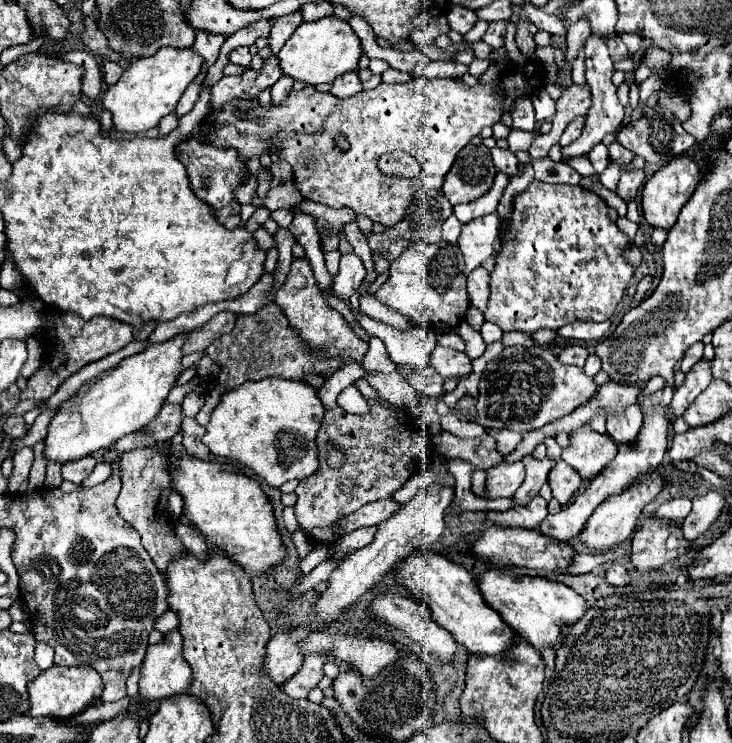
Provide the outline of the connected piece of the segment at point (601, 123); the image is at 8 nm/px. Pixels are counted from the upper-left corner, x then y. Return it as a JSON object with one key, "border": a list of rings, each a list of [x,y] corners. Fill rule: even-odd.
{"border":[[[589,35],[587,43],[585,43],[585,77],[587,77],[587,83],[593,91],[593,107],[587,111],[587,121],[585,121],[585,131],[581,135],[581,139],[573,141],[571,145],[563,147],[561,149],[561,159],[567,161],[571,157],[579,157],[579,155],[587,155],[597,143],[603,141],[603,137],[611,131],[615,131],[621,121],[623,121],[623,105],[619,103],[617,99],[617,87],[611,83],[611,75],[613,75],[613,61],[611,61],[611,55],[609,55],[609,49],[607,49],[607,37],[599,37],[599,35]]]}

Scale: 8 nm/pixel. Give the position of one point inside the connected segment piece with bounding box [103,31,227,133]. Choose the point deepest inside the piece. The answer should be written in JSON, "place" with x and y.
{"place":[150,88]}

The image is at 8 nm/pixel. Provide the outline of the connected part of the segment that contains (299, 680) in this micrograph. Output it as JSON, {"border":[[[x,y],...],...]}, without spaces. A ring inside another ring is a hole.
{"border":[[[309,653],[307,659],[303,661],[303,667],[297,675],[293,675],[293,679],[285,681],[281,685],[281,691],[285,691],[289,697],[293,699],[301,699],[301,697],[307,697],[307,693],[317,687],[317,683],[323,679],[325,671],[323,671],[323,665],[329,661],[329,655],[325,653]]]}

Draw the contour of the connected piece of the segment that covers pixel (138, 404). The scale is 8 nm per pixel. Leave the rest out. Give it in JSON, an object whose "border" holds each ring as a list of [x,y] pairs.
{"border":[[[177,335],[171,341],[149,345],[145,351],[123,359],[115,369],[101,373],[99,379],[85,383],[53,417],[45,437],[47,459],[59,463],[81,459],[81,455],[109,447],[119,437],[135,433],[153,421],[183,373],[181,347],[185,341],[187,335]]]}

